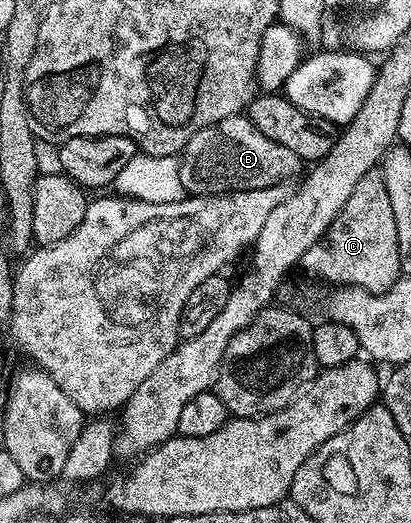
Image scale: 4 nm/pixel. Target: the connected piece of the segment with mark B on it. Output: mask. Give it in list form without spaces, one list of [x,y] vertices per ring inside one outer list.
[[[246,114],[230,115],[225,121],[217,121],[205,129],[201,129],[183,146],[179,161],[179,185],[188,196],[192,195],[228,195],[238,191],[253,189],[269,189],[286,184],[286,179],[295,175],[295,170],[301,167],[301,160],[285,145],[277,145],[277,141],[269,141],[257,125],[253,125]]]

